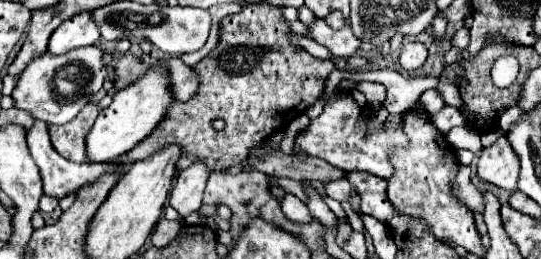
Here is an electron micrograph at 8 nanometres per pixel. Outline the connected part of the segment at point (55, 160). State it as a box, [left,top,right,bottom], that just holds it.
[27,121,111,199]

